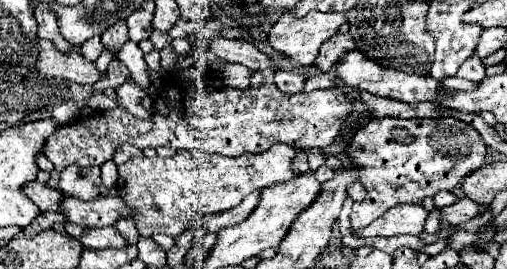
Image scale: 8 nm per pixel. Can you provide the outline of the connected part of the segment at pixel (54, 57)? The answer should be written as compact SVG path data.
M39 41L39 59L35 71L41 75L61 77L81 85L93 85L101 79L101 73L93 63L85 61L79 53L79 47L73 47L69 55L61 55L51 41Z

